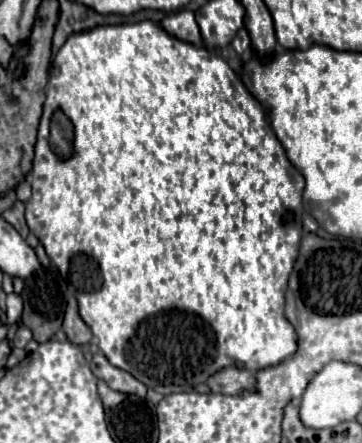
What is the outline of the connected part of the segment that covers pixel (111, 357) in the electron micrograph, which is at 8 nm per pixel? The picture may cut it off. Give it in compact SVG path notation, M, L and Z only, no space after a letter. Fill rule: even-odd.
M143 20L139 24L115 24L115 26L95 26L91 30L83 30L83 32L73 32L69 34L69 38L65 40L65 44L61 46L61 50L57 52L55 60L53 60L53 66L51 66L51 78L49 78L49 84L47 84L47 98L45 98L45 104L43 104L43 118L41 118L41 124L39 124L39 134L37 134L37 144L34 147L34 159L31 172L28 177L31 188L33 188L33 194L27 202L27 212L25 212L25 218L27 218L27 226L29 230L41 240L47 256L53 260L53 264L57 266L59 274L63 278L67 278L67 282L71 282L75 286L75 296L79 300L79 314L81 318L87 322L87 326L91 328L95 340L97 340L97 346L99 350L107 356L107 360L133 374L137 380L141 380L145 386L161 392L161 394L169 394L169 392L183 392L185 386L191 386L191 384L201 384L205 378L209 378L211 374L215 374L217 370L225 368L225 366L239 366L239 368L247 368L247 370L261 370L261 368L267 368L267 366L275 366L279 362L283 362L285 358L289 358L295 350L297 350L297 336L295 336L295 330L293 326L287 322L285 314L283 314L283 306L285 306L285 290L287 290L287 278L293 270L293 262L297 258L297 250L299 250L299 240L301 240L301 228L299 228L299 218L303 218L303 206L301 206L301 194L303 194L303 186L305 186L305 180L303 176L297 172L297 168L289 162L287 154L285 154L285 148L281 146L281 142L277 140L275 132L271 130L271 124L269 120L265 118L265 112L261 108L261 104L249 94L249 90L245 88L245 84L241 82L239 74L225 62L221 60L215 52L207 50L205 46L195 46L195 44L189 44L189 42L179 42L179 38L167 34L157 22L153 20ZM55 110L63 110L63 114L67 114L67 118L71 118L71 122L74 126L74 151L73 155L68 159L60 159L51 149L51 146L47 146L47 122L51 118L51 114Z

